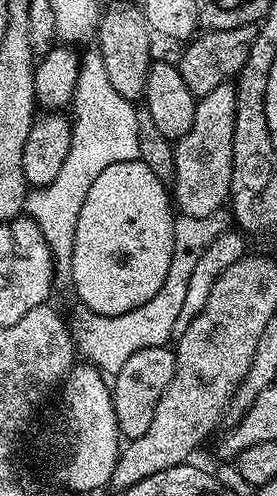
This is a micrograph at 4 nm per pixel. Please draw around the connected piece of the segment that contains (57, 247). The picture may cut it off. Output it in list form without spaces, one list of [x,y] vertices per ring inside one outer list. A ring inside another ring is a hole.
[[[99,50],[83,52],[80,55],[80,72],[76,82],[76,96],[70,104],[70,118],[72,120],[72,140],[70,141],[70,153],[66,153],[66,162],[58,172],[58,177],[50,181],[50,185],[29,190],[24,198],[23,214],[33,219],[42,231],[42,237],[46,239],[46,245],[50,247],[52,261],[55,267],[54,275],[57,280],[71,280],[72,254],[74,253],[74,233],[78,229],[78,213],[82,213],[82,201],[86,201],[86,193],[90,193],[90,185],[104,170],[110,169],[110,165],[118,165],[122,161],[134,161],[140,158],[138,137],[140,136],[137,108],[129,99],[122,97],[114,84],[110,82],[110,76],[106,74],[106,65],[102,65],[102,57]]]

